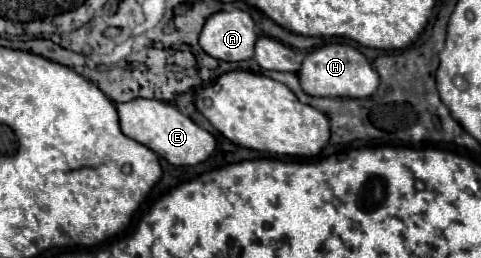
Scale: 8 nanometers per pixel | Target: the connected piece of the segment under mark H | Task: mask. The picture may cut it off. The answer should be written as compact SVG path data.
M328 44L306 54L298 72L302 90L310 96L330 98L368 98L378 88L378 74L366 60L366 56L350 44Z

